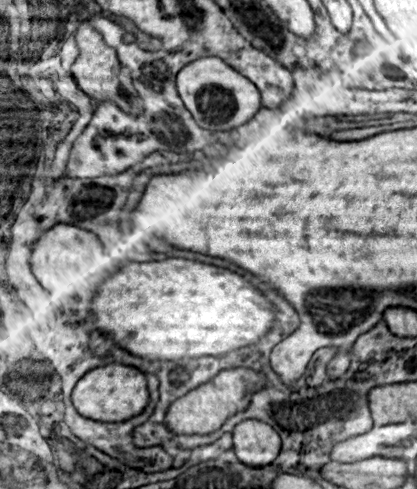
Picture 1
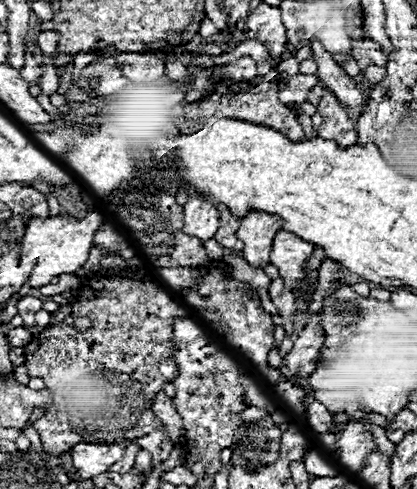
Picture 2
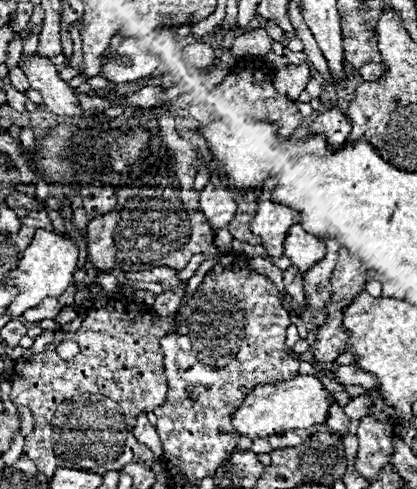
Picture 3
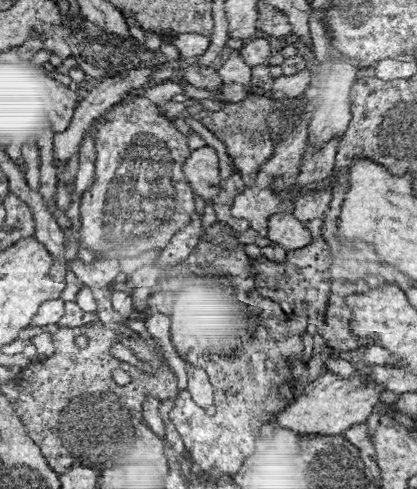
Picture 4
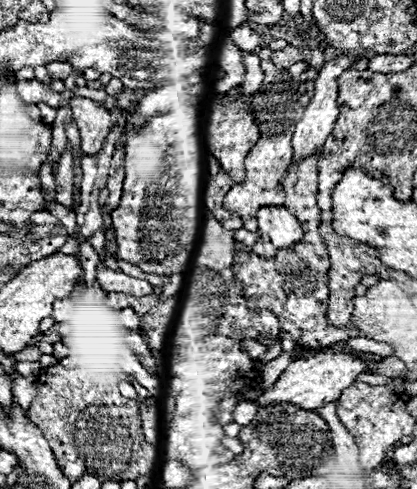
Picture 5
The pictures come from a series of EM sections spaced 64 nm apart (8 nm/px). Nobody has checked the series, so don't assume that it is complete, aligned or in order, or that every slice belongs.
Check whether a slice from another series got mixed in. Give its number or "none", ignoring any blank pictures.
1

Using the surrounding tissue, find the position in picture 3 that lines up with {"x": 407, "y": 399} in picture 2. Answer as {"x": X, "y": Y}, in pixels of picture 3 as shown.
{"x": 416, "y": 398}

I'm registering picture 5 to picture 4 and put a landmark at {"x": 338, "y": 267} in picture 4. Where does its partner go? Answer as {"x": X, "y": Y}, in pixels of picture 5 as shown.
{"x": 332, "y": 269}

